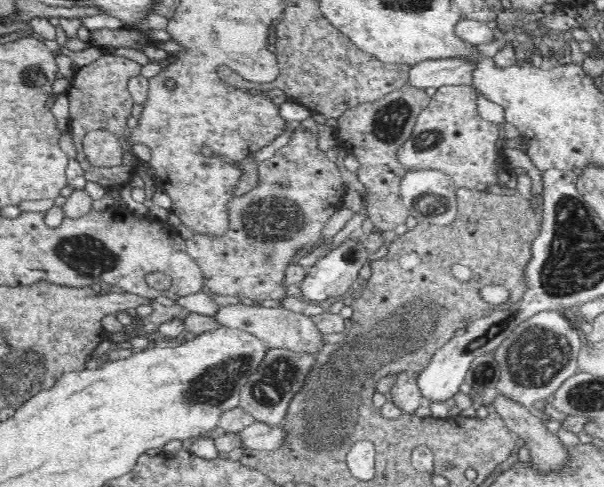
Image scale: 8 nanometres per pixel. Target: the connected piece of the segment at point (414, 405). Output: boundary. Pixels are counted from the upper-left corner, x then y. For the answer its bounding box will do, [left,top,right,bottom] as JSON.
[388,371,421,414]

